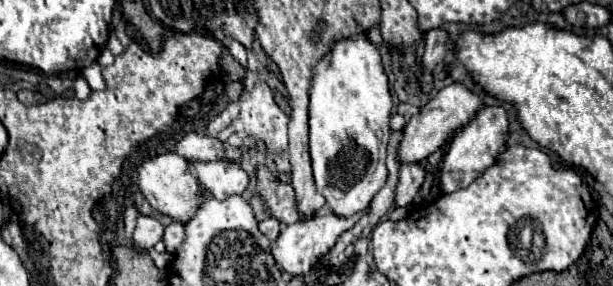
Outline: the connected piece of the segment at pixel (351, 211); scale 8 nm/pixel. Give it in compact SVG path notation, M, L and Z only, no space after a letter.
M353 35L351 39L341 39L329 55L325 55L315 67L315 77L311 81L311 103L309 103L309 147L313 175L317 191L327 199L327 205L337 217L351 217L365 211L375 197L375 193L387 181L387 141L391 135L389 113L393 101L387 85L387 75L381 67L381 55L371 45L365 35Z

